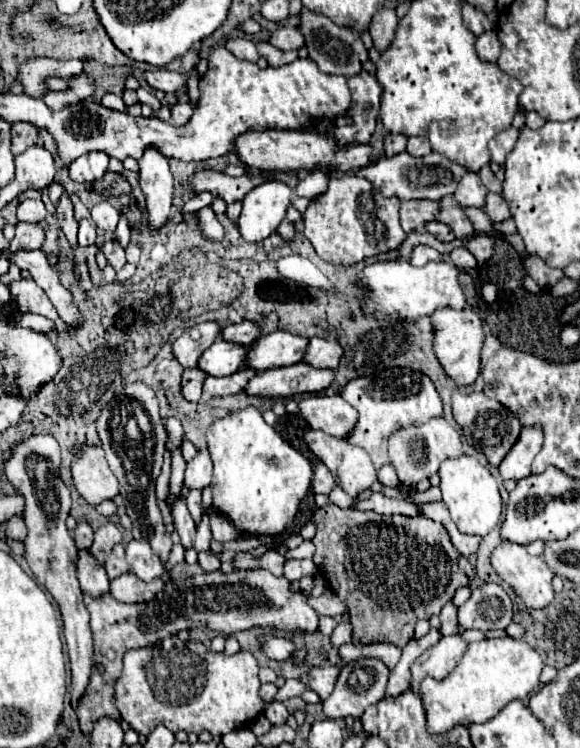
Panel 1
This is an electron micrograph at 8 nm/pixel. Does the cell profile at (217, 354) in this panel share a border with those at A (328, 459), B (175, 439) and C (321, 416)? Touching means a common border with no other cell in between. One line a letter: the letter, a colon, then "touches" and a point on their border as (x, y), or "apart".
A: apart
B: apart
C: apart

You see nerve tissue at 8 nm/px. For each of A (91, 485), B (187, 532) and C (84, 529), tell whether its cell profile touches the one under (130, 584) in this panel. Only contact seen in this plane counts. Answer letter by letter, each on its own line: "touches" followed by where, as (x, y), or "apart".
A: apart
B: apart
C: apart

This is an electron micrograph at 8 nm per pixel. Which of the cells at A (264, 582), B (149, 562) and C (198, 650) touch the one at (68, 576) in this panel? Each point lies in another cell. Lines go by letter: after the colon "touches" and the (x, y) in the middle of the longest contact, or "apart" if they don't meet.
A: touches (92, 648)
B: apart
C: apart

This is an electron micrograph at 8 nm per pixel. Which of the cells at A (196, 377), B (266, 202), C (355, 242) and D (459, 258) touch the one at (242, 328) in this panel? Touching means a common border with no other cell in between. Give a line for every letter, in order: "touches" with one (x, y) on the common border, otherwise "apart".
A: apart
B: apart
C: apart
D: apart

